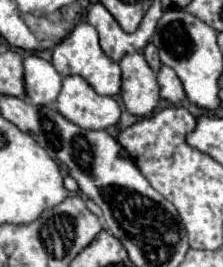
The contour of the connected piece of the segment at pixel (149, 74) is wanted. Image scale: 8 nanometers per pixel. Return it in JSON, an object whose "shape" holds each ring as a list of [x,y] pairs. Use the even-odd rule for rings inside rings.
{"shape":[[[132,53],[120,61],[122,69],[122,101],[128,113],[148,117],[154,113],[160,97],[156,73],[148,67],[142,53]]]}

